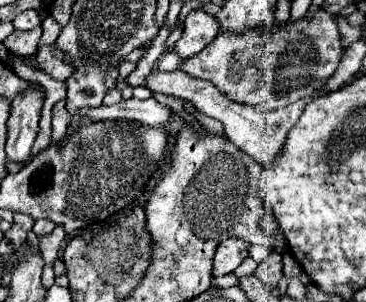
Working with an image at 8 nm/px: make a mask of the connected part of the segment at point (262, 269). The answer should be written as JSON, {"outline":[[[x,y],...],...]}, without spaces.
{"outline":[[[271,251],[269,257],[259,263],[257,267],[257,277],[265,283],[265,285],[275,285],[283,275],[283,263],[281,263],[281,255]]]}

